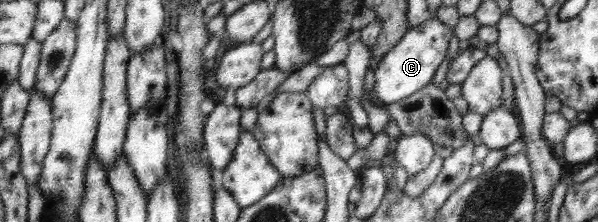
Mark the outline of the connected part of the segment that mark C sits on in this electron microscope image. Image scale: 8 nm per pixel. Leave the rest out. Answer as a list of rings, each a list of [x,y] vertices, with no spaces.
[[[437,17],[411,28],[402,37],[402,40],[386,54],[385,58],[381,60],[382,64],[373,72],[375,96],[381,102],[394,103],[405,100],[413,93],[417,93],[418,90],[429,85],[437,66],[443,62],[449,40],[451,40],[451,28],[445,26]]]

